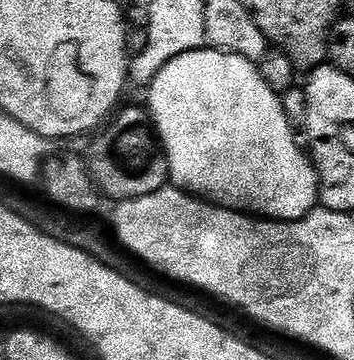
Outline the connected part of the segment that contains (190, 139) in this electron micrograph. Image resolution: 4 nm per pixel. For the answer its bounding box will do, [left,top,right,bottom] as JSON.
[148,47,319,221]

